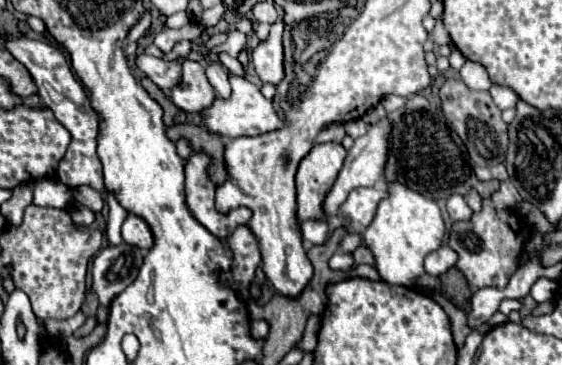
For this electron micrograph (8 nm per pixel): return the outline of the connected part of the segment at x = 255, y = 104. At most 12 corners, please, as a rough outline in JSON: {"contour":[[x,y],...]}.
{"contour":[[243,75],[231,97],[201,111],[211,135],[235,139],[281,127],[273,103]]}

